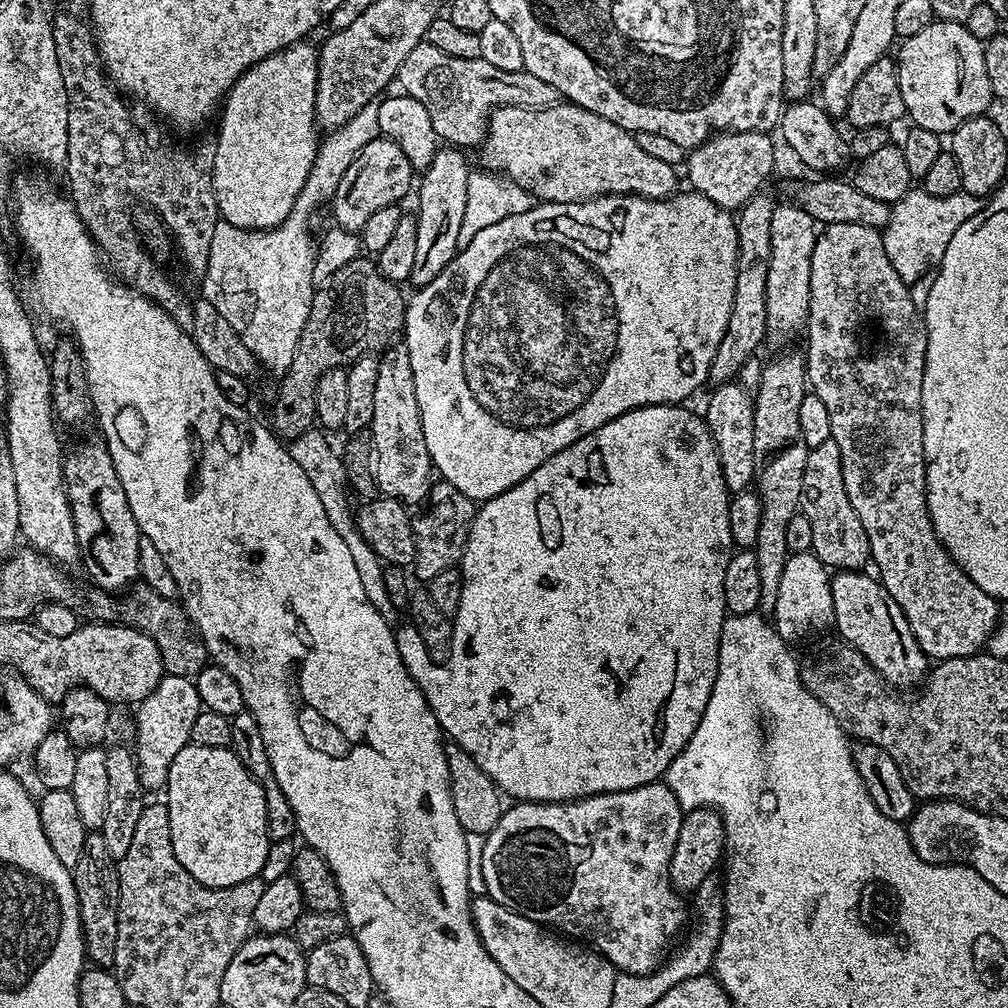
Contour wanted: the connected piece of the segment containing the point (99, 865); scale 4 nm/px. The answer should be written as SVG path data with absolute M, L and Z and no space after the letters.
M89 833L78 863L70 871L79 900L80 931L83 936L85 957L95 966L111 969L117 946L117 900L120 883L117 878L117 861L109 852L101 833Z

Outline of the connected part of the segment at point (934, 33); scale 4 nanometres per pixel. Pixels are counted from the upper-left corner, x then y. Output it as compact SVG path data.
M935 19L926 30L907 37L898 55L900 89L907 119L915 127L951 134L962 122L983 116L994 104L984 44L959 20Z

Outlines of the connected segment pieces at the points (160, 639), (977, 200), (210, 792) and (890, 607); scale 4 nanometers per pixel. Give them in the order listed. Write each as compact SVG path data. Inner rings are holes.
M136 582L125 587L119 594L113 595L116 596L113 600L108 600L108 596L107 591L92 586L92 589L85 594L84 600L90 607L105 612L108 615L105 617L111 623L136 628L142 634L154 638L167 675L194 678L203 670L205 664L209 663L208 647L204 645L204 639L192 625L192 620L188 617L183 603L170 598L162 598L162 594L158 594L158 590L154 590L149 584L143 582Z
M920 186L913 187L901 200L891 205L888 227L883 229L882 235L892 266L902 282L915 286L924 275L927 277L939 268L946 254L946 246L950 246L950 238L954 238L958 226L962 226L962 222L970 222L981 207L981 197L969 192L961 190L935 196Z
M189 742L185 748L178 750L178 754L174 754L174 762L170 762L167 792L166 803L170 814L170 838L174 854L194 878L211 888L225 888L261 875L270 847L270 800L264 795L264 786L250 775L231 747L198 746Z
M840 570L832 576L832 597L836 615L834 628L840 631L837 632L839 639L843 640L845 644L851 644L864 655L866 662L870 662L870 666L880 675L880 679L884 681L885 685L891 686L893 689L911 689L916 686L912 684L918 683L927 674L930 657L917 640L915 630L910 626L902 606L898 606L898 602L894 602L894 598L890 598L890 594L875 575L864 575L868 574L860 570Z

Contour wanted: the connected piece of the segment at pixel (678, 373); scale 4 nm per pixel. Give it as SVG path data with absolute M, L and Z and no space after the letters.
M699 190L688 191L692 192L682 193L683 191L681 191L679 194L669 195L667 198L656 198L660 200L647 200L644 197L647 195L644 194L603 194L579 202L537 203L530 210L526 210L526 214L514 214L510 218L502 218L502 222L494 222L494 226L486 226L486 230L482 230L474 238L474 242L463 245L457 251L456 257L427 286L415 293L416 297L413 300L411 297L407 301L402 344L410 358L410 370L414 370L414 386L418 394L418 406L420 407L420 417L422 418L422 428L426 438L427 450L432 459L433 469L439 475L441 472L444 475L441 477L447 483L454 485L458 490L462 490L462 494L466 494L466 498L470 498L473 502L489 500L506 491L507 488L512 488L518 482L522 482L535 468L542 466L542 462L546 462L546 458L558 454L558 450L566 450L566 446L578 442L578 438L598 430L606 422L610 422L614 418L618 418L635 408L658 406L659 404L679 405L681 402L687 401L684 400L687 396L692 396L700 387L705 387L708 371L710 370L710 362L714 362L714 354L718 354L718 346L726 334L726 328L730 322L732 307L734 306L739 238L736 234L737 221L734 219L733 213L730 214L726 209L719 208L712 201L715 199L711 195Z

